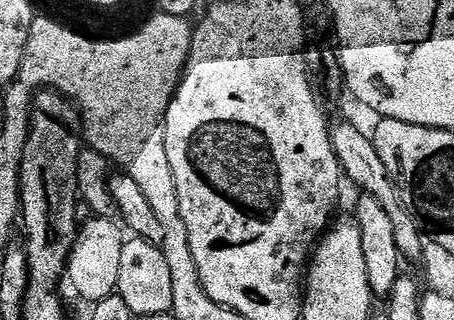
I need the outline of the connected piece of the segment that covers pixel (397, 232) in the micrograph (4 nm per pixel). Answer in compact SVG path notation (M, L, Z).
M333 123L330 128L330 142L334 146L334 154L340 163L341 173L353 179L367 195L378 198L378 202L382 202L382 210L390 214L390 222L394 225L394 242L398 242L401 257L405 261L419 261L423 254L425 237L420 227L414 222L414 218L410 218L410 214L405 210L400 200L400 191L396 188L395 179L386 170L382 158L378 158L378 150L374 146L371 135L367 131L359 132L352 124Z

